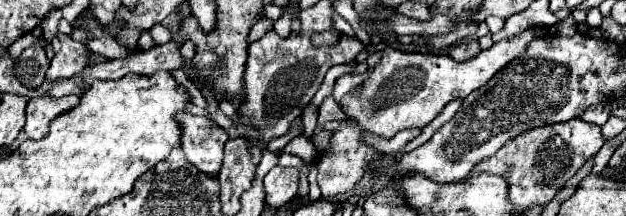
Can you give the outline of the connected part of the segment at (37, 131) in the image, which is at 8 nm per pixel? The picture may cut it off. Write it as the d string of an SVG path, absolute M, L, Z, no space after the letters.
M74 94L62 96L62 98L38 96L38 98L30 100L26 106L26 126L24 126L26 136L32 140L40 140L48 132L50 120L54 120L54 116L74 108L78 104L78 100L80 98Z

